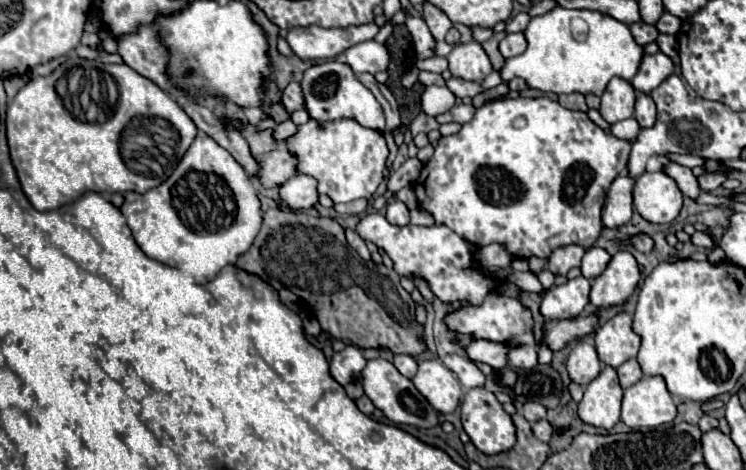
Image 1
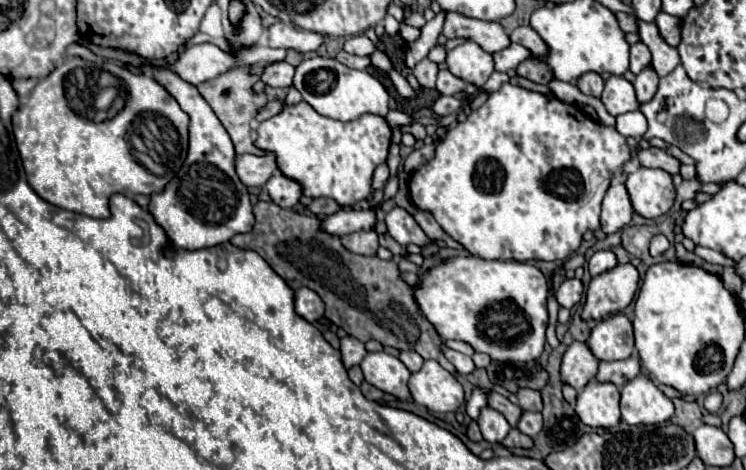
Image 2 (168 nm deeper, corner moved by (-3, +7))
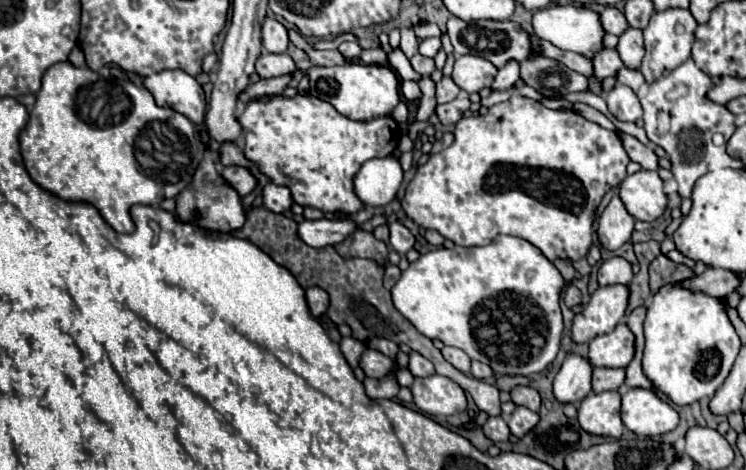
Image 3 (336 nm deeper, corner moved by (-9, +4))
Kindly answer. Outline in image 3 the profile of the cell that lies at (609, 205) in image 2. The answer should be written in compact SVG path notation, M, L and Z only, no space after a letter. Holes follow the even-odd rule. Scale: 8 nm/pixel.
M614 196L600 216L598 224L600 244L608 250L616 250L630 240L632 230L634 230L634 218L628 214L620 196Z

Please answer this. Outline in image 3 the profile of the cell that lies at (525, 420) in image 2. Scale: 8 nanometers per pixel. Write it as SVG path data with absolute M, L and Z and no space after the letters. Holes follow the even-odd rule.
M518 406L508 420L510 432L518 438L526 436L526 432L530 432L530 428L534 428L534 424L538 424L538 414L530 412L528 408L522 408L522 406Z

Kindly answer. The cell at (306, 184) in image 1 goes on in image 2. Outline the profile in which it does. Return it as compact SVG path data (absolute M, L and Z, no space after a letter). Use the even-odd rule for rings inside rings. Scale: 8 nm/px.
M276 171L268 183L266 183L266 191L270 195L270 199L278 205L278 207L294 207L298 205L302 193L300 193L300 185L296 185L296 181L288 181L288 177L284 177L280 171Z

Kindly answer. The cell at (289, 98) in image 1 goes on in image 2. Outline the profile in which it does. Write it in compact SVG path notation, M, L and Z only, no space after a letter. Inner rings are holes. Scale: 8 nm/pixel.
M286 61L266 63L260 79L270 87L290 87L292 85L292 73L294 73L294 67L288 65Z

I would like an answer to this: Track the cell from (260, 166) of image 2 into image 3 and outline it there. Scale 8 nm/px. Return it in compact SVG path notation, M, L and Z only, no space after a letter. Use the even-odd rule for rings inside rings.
M226 166L222 170L222 176L238 190L240 196L250 194L258 186L258 180L254 178L254 174L250 174L250 170L242 166Z

